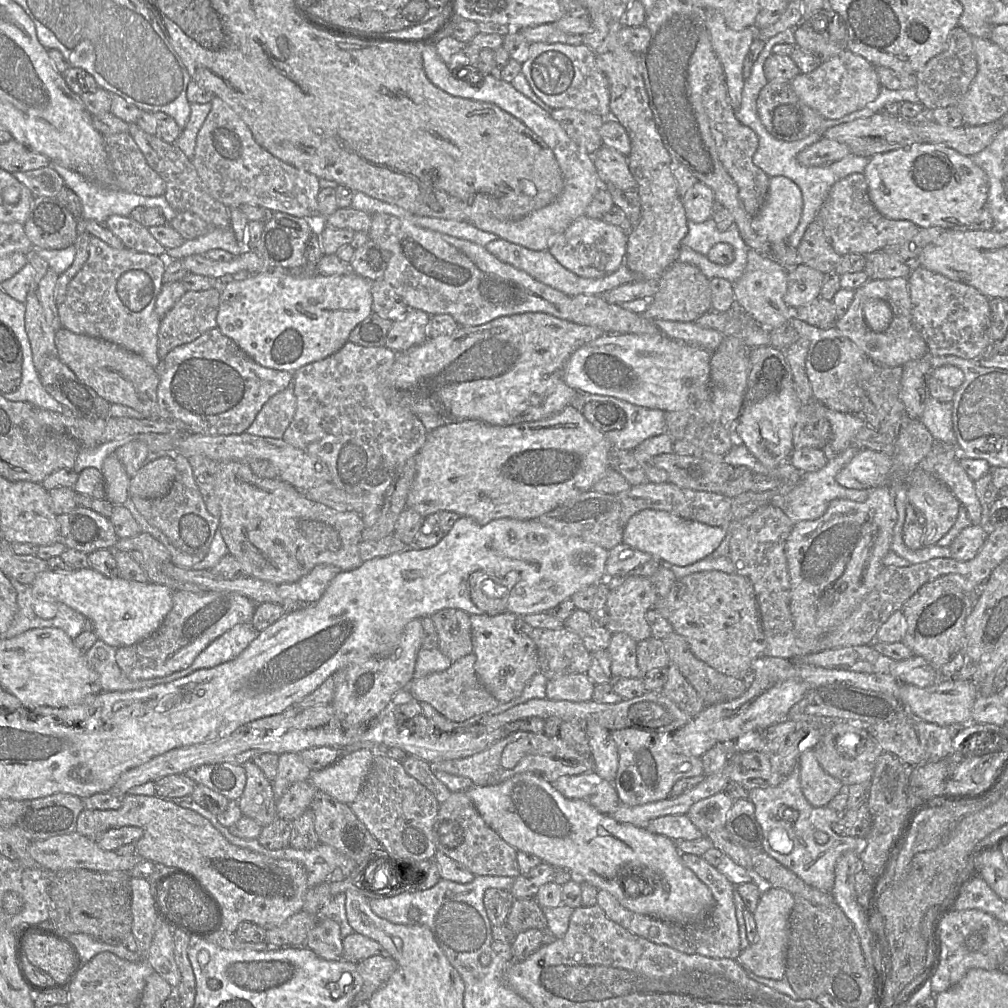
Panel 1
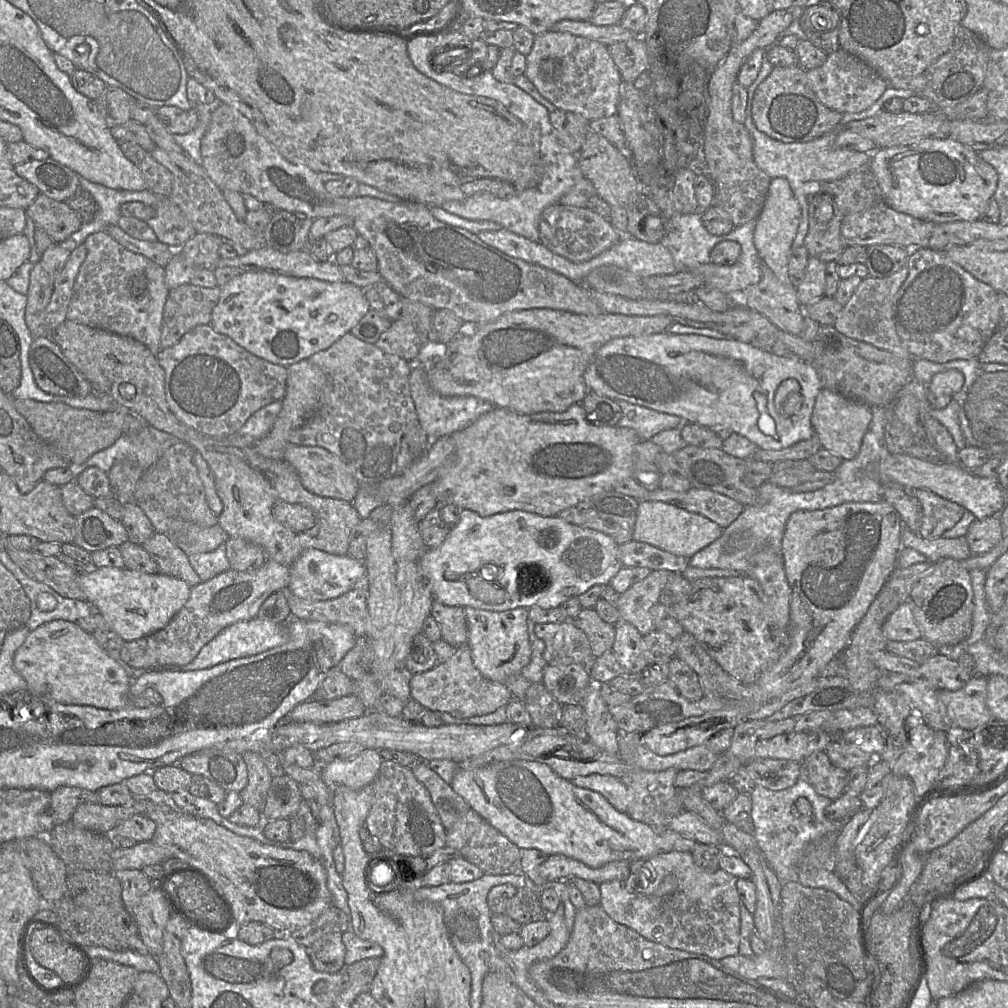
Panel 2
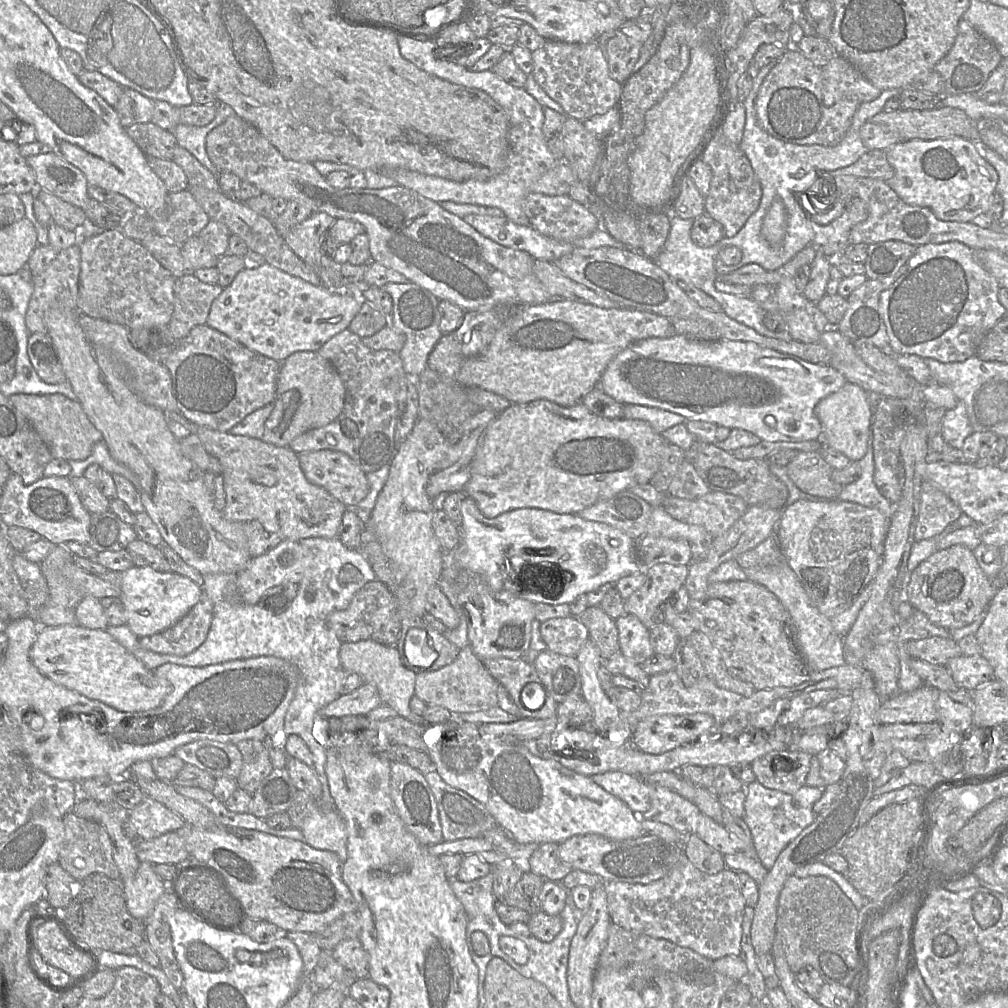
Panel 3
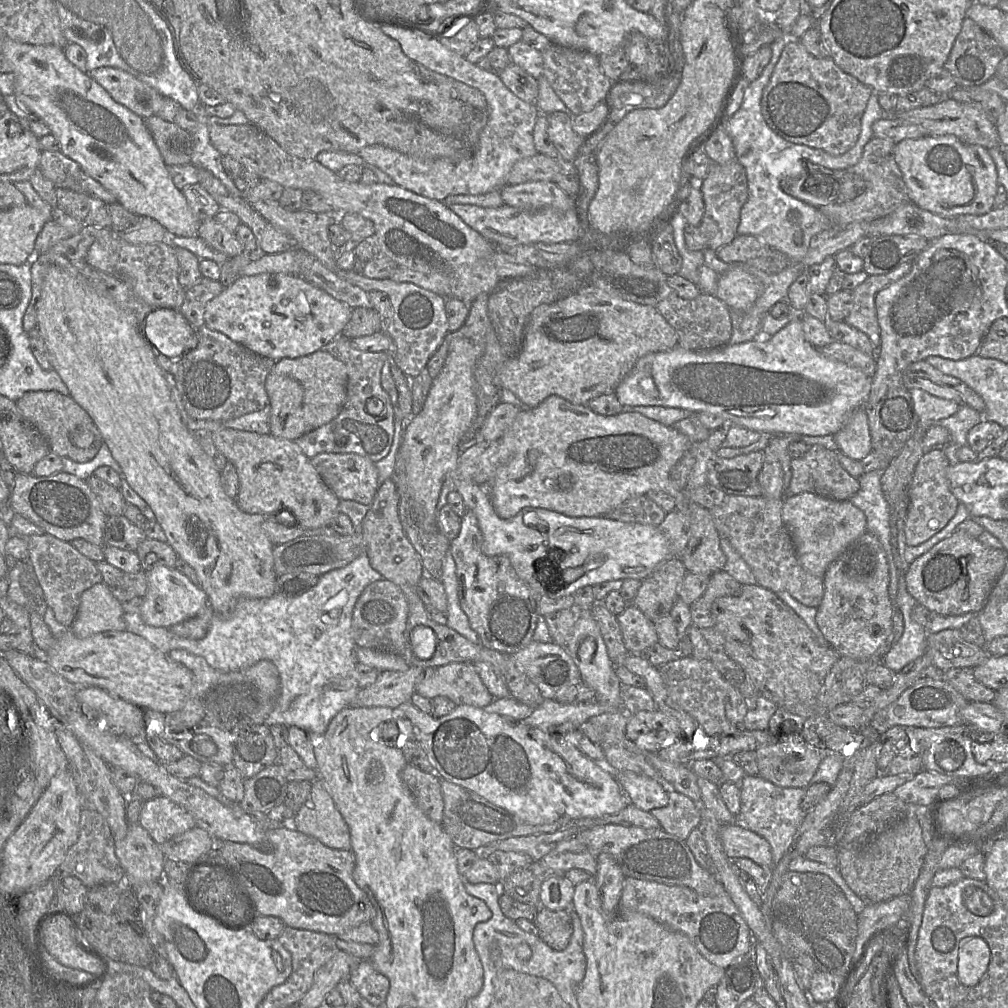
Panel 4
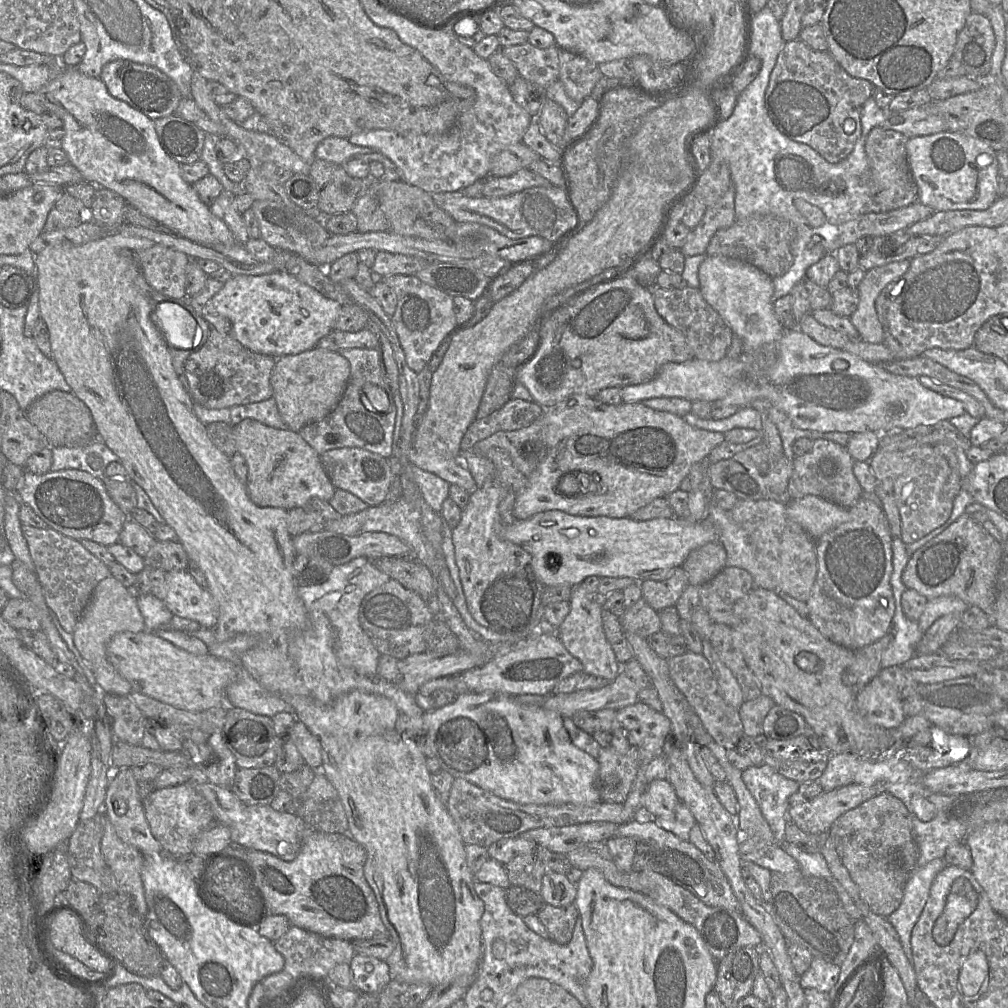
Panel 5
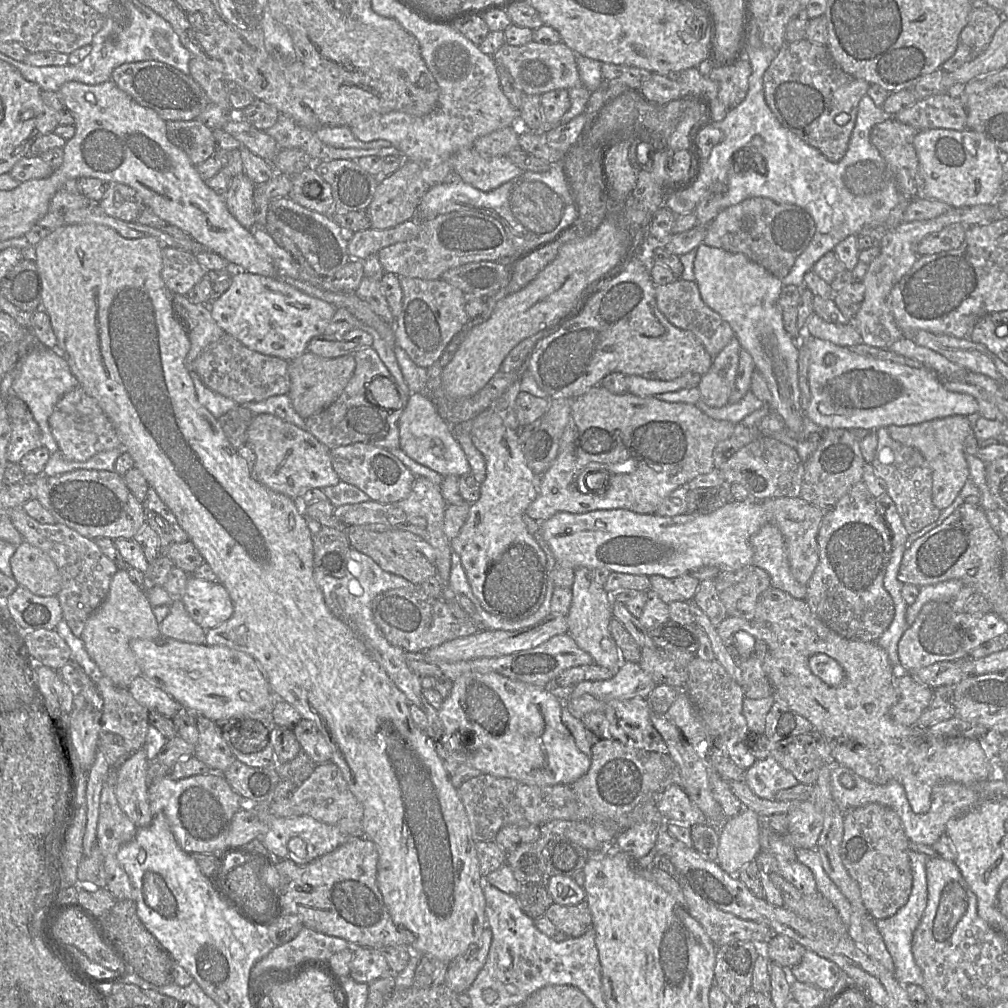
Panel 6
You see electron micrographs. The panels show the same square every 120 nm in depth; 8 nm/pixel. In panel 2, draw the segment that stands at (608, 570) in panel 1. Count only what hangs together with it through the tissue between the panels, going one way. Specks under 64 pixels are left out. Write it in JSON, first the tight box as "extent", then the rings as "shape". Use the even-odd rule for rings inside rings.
{"extent":[618,540,690,574],"shape":[[[634,540],[618,546],[618,559],[626,568],[645,567],[651,571],[666,570],[680,574],[690,563],[689,558]]]}

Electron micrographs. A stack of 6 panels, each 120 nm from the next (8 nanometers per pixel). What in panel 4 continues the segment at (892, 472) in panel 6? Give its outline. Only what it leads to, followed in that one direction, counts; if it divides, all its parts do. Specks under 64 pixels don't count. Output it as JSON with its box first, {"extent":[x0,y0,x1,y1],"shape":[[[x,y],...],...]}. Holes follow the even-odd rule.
{"extent":[905,449,959,546],"shape":[[[932,449],[918,461],[908,487],[908,509],[905,520],[905,543],[918,546],[941,531],[955,516],[959,501],[953,495],[947,478],[950,462],[943,449]]]}

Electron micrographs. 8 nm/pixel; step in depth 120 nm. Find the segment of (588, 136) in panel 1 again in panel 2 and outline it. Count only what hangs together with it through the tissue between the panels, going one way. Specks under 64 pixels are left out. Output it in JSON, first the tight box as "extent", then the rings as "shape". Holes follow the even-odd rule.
{"extent":[549,108,590,155],"shape":[[[558,108],[549,112],[549,119],[562,146],[577,155],[590,130],[590,121],[579,114]]]}

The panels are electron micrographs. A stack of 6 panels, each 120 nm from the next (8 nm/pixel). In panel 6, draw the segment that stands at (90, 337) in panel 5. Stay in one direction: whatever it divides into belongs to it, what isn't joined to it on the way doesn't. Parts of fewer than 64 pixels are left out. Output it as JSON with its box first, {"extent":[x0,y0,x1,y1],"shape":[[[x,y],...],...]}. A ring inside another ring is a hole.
{"extent":[34,224,486,963],"shape":[[[65,224],[35,245],[34,260],[42,281],[41,308],[50,317],[57,339],[56,350],[68,362],[78,385],[87,395],[97,401],[110,420],[121,442],[121,448],[130,454],[134,467],[140,470],[148,485],[172,511],[177,524],[187,533],[189,541],[193,543],[204,562],[217,576],[218,583],[226,588],[232,600],[233,614],[226,622],[206,631],[204,645],[226,646],[253,657],[263,671],[274,696],[292,705],[300,713],[302,719],[316,724],[332,751],[330,762],[338,766],[350,791],[363,806],[363,835],[376,844],[378,850],[377,885],[394,925],[406,937],[408,948],[412,953],[432,956],[450,963],[463,954],[472,943],[475,943],[486,927],[486,901],[481,886],[482,876],[479,870],[476,842],[472,836],[464,805],[435,749],[435,741],[414,724],[410,714],[410,703],[380,666],[379,653],[371,649],[347,622],[334,616],[327,608],[323,594],[314,579],[313,537],[299,501],[272,491],[259,483],[253,477],[246,460],[238,454],[238,449],[235,449],[226,438],[218,419],[198,401],[193,380],[185,366],[185,358],[190,350],[190,339],[186,326],[182,325],[178,310],[173,303],[174,294],[168,290],[161,277],[162,249],[163,245],[154,237],[129,239],[121,236],[112,228],[98,224]]]}

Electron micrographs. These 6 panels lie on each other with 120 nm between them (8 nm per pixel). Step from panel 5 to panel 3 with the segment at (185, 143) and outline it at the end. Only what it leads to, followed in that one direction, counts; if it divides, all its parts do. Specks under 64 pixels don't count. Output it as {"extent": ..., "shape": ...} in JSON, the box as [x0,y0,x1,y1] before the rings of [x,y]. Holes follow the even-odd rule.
{"extent":[126,122,178,159],"shape":[[[146,122],[130,126],[126,128],[126,132],[146,156],[173,159],[174,149],[178,143],[172,131]]]}

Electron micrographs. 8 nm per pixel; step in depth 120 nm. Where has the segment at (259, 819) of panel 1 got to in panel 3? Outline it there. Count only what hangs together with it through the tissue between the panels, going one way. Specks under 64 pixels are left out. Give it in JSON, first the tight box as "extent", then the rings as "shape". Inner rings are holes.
{"extent":[236,740,274,795],"shape":[[[242,740],[236,744],[242,755],[242,769],[237,777],[238,788],[250,795],[274,769],[264,743],[259,740]]]}

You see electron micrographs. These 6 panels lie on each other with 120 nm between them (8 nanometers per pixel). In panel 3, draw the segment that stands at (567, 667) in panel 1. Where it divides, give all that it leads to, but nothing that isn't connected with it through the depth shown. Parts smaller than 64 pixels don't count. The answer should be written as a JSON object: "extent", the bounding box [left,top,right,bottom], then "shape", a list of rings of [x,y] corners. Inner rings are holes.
{"extent":[540,616,589,657],"shape":[[[574,616],[552,618],[541,622],[540,634],[547,650],[575,657],[589,639],[586,626]]]}

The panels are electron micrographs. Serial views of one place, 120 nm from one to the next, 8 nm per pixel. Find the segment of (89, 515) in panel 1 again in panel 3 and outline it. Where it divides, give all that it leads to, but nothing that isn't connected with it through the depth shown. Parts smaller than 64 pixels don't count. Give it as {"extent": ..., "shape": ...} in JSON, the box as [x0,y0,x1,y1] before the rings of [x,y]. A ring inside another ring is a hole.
{"extent":[88,511,137,553],"shape":[[[111,511],[91,513],[89,535],[88,545],[98,553],[124,550],[137,539],[133,527]]]}

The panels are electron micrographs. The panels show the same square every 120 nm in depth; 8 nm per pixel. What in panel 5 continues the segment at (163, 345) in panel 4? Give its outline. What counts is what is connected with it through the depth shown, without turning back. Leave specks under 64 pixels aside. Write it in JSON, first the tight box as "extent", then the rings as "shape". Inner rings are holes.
{"extent":[152,302,202,349],"shape":[[[161,302],[154,305],[152,320],[163,334],[167,344],[174,349],[190,349],[197,347],[202,339],[202,332],[195,318],[177,302]],[[196,330],[199,335],[195,336]],[[190,332],[194,342],[179,342],[179,336]]]}

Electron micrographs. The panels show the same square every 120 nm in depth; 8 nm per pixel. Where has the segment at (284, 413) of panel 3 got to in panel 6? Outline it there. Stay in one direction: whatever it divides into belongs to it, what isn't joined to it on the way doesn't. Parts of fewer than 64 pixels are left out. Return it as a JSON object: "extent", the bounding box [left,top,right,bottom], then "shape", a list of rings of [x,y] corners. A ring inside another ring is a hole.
{"extent":[288,350,355,419],"shape":[[[306,350],[299,357],[289,361],[290,389],[288,395],[294,410],[300,417],[307,419],[328,407],[346,387],[354,369],[355,358],[353,354],[324,358]]]}

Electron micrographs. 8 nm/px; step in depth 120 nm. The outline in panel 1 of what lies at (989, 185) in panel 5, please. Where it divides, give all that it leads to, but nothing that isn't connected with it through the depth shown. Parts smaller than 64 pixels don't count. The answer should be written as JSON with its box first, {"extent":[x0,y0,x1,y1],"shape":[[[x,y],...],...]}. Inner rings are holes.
{"extent":[864,143,989,229],"shape":[[[919,143],[876,154],[869,159],[864,175],[868,182],[870,200],[883,216],[892,220],[909,220],[919,228],[967,229],[986,206],[989,192],[989,180],[985,171],[970,156],[943,144]]]}

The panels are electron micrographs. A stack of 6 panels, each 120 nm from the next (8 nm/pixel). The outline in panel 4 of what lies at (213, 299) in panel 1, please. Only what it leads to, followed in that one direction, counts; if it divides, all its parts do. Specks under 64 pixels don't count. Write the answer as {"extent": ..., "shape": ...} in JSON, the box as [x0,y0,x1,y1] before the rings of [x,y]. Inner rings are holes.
{"extent":[179,277,224,331],"shape":[[[201,277],[193,286],[185,289],[185,299],[179,312],[194,331],[205,325],[204,313],[207,303],[218,296],[224,287],[218,280]]]}

